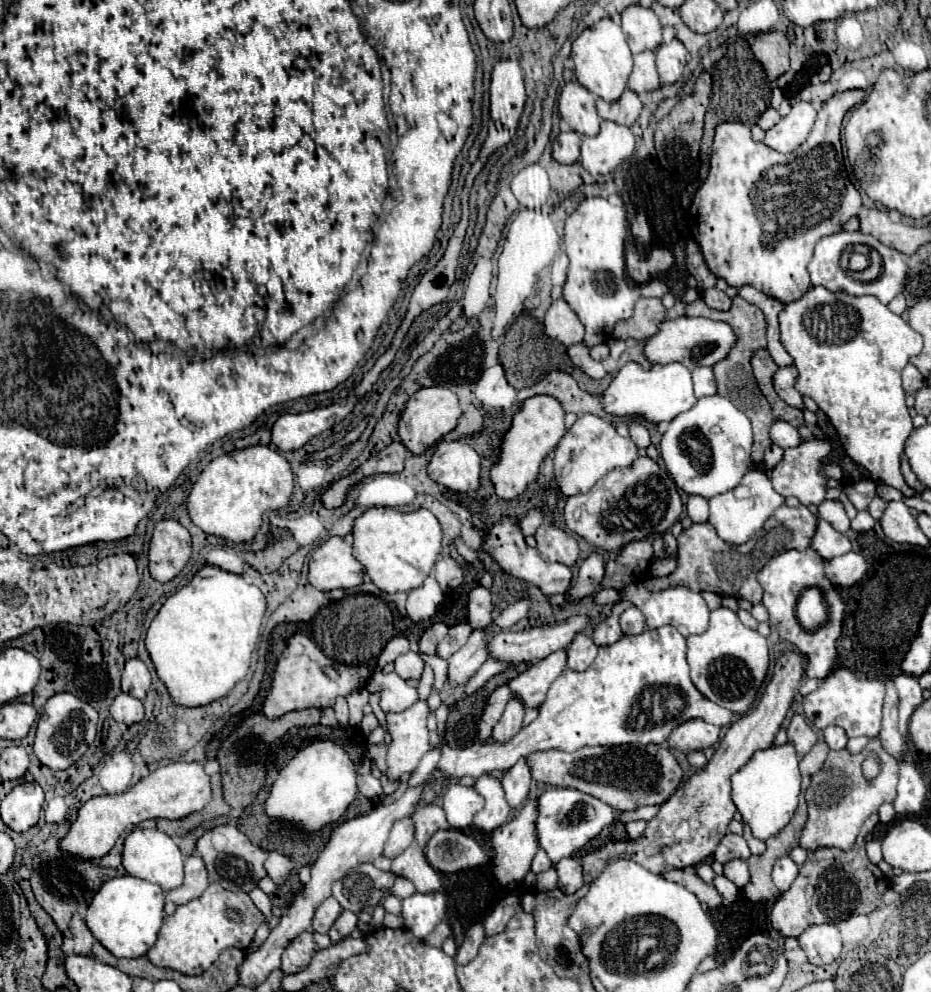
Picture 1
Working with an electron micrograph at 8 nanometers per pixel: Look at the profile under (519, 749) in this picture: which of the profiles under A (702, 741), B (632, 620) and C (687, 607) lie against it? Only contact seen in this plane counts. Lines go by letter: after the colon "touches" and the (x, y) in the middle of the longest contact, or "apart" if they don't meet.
A: touches (687, 721)
B: touches (635, 634)
C: touches (669, 626)

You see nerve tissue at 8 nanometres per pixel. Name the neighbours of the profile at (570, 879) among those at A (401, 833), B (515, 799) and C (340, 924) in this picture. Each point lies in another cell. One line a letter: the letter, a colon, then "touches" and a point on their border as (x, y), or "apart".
A: apart
B: apart
C: apart

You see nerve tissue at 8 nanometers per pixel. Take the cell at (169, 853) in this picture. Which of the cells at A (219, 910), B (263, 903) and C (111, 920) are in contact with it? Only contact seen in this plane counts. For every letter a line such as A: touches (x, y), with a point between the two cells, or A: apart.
A: apart
B: apart
C: touches (145, 879)

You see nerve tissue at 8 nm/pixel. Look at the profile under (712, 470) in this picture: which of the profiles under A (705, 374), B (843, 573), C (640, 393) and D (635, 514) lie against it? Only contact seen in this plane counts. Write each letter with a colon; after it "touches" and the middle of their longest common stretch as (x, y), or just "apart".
A: touches (707, 395)
B: apart
C: touches (682, 412)
D: touches (670, 474)

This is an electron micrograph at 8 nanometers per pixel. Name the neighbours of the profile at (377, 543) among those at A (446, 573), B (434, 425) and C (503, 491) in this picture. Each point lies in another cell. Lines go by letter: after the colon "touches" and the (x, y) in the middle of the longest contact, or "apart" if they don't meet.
A: touches (435, 563)
B: apart
C: apart

